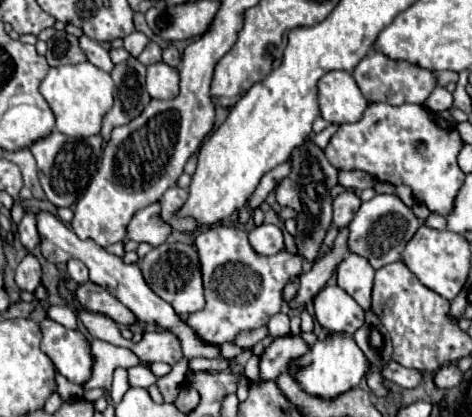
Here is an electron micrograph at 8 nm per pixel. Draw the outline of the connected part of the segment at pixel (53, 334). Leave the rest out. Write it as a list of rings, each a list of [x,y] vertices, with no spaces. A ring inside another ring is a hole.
[[[44,319],[40,321],[42,351],[52,359],[56,369],[74,383],[84,383],[90,377],[92,357],[90,343],[80,329],[66,329],[64,325]]]

